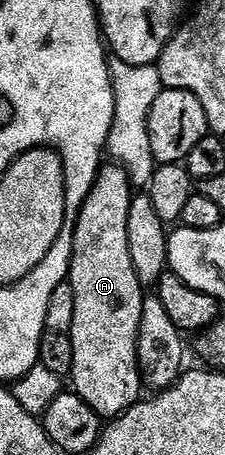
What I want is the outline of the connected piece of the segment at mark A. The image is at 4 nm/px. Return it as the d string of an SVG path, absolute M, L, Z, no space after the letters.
M105 164L97 171L97 178L93 181L93 187L89 189L82 202L80 210L76 211L75 218L77 223L71 226L73 232L73 251L71 252L71 264L69 265L69 276L67 284L75 292L75 320L71 320L71 328L67 331L71 340L71 352L75 352L75 360L73 361L73 372L71 375L72 393L78 394L80 398L86 402L94 412L103 420L112 420L118 418L125 411L134 406L136 402L142 401L143 383L141 380L141 370L137 367L137 337L139 336L139 324L143 316L143 304L145 303L147 294L143 289L141 282L137 279L135 272L135 264L131 264L131 248L127 244L127 216L131 208L131 200L135 197L135 190L129 187L131 183L130 175L124 166L120 164Z

